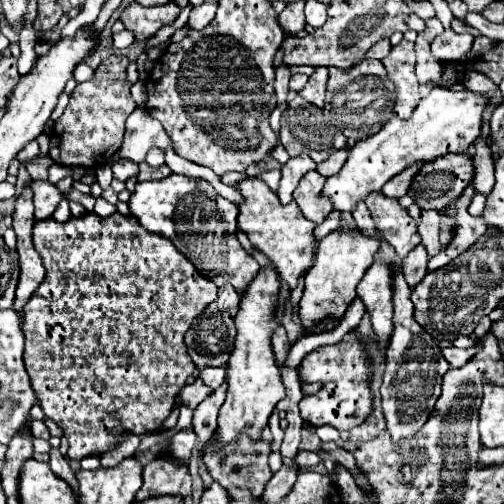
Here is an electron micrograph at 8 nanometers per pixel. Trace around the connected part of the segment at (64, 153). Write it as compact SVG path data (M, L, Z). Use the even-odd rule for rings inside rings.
M112 55L100 63L96 75L90 81L78 83L70 95L70 103L62 117L54 123L50 135L50 151L54 163L68 167L98 169L112 161L122 145L124 123L128 115L136 109L136 103L130 95L130 85L126 81L128 59Z

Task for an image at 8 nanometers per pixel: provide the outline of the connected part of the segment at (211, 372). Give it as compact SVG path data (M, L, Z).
M204 367L200 371L200 377L204 379L204 383L212 389L218 389L222 383L224 383L224 377L226 377L226 369L224 367Z

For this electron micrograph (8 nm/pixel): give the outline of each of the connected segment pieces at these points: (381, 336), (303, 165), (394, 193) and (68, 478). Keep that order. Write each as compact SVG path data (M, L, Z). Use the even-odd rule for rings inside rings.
M372 263L358 285L358 297L366 305L376 333L378 349L384 351L392 335L392 289L390 269L384 263Z
M298 155L292 157L286 165L282 165L282 181L278 187L278 197L282 203L290 203L292 201L292 191L296 189L298 181L316 167L316 163L312 161L310 155Z
M420 165L416 167L410 167L410 169L404 169L400 175L396 175L396 179L390 179L384 187L382 187L382 195L388 195L388 197L404 197L406 191L408 191L408 185L412 181L412 177L416 175L416 171L420 169Z
M50 449L50 467L52 467L52 471L60 477L60 479L64 479L72 489L74 489L74 493L76 493L76 475L74 475L74 471L70 469L70 465L68 465L68 461L64 459L64 455L58 451L58 449Z

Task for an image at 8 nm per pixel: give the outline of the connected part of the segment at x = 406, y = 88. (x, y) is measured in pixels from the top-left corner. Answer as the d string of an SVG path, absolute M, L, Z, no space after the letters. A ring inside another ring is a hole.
M402 39L402 43L398 43L396 47L392 47L390 55L382 59L390 79L396 85L396 105L394 105L394 113L402 119L408 119L410 113L414 111L414 107L420 101L418 95L418 79L414 73L414 63L416 63L416 55L414 55L414 43Z

